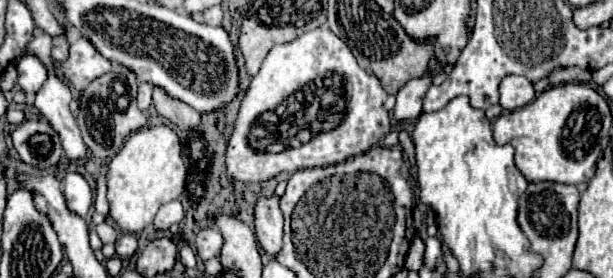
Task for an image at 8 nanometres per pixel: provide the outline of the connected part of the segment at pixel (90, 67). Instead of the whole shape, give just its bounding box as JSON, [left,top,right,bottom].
[58,36,110,92]

